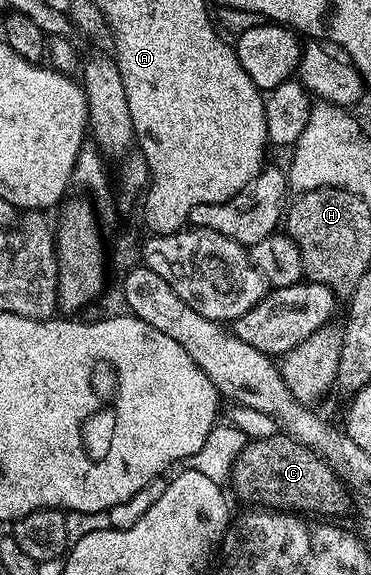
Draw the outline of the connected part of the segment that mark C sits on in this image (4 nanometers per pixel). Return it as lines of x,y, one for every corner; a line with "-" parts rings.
284,434
250,439
235,458
231,485
245,506
260,506
270,510
292,510
297,514
318,512
321,518
345,516
354,507
346,481
333,470
333,465
316,452

